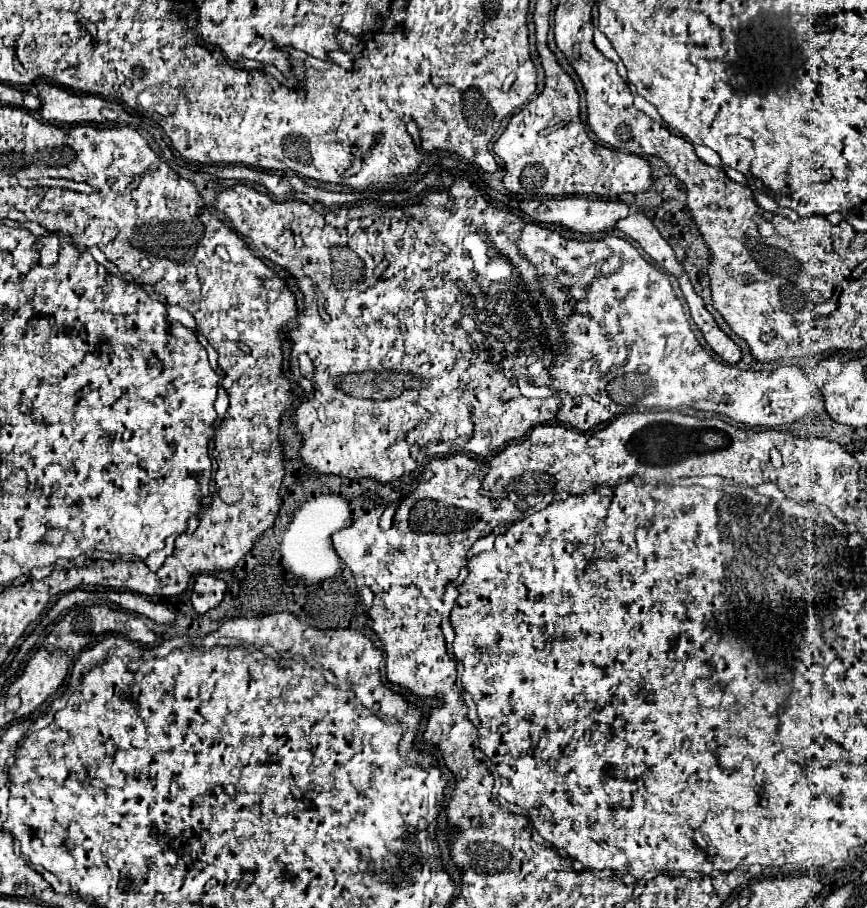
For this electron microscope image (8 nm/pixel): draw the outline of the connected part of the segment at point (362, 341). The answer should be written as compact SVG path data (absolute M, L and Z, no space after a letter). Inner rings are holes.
M455 178L449 190L431 192L425 196L421 204L407 206L405 210L391 210L389 206L375 206L375 204L313 210L303 202L281 202L281 204L273 202L269 196L243 184L237 184L221 192L217 196L215 208L229 216L233 228L241 236L247 236L253 248L261 256L291 272L297 278L299 290L305 294L307 306L303 310L303 328L295 328L289 334L293 340L291 372L305 390L303 402L293 414L293 422L297 426L297 432L303 434L303 448L301 448L303 462L321 474L335 474L351 480L373 478L385 484L399 480L403 474L421 470L423 460L427 460L429 448L443 446L449 452L487 458L493 456L499 450L499 446L509 444L513 440L521 440L533 426L539 424L557 422L549 425L568 424L568 428L589 432L585 430L602 430L623 412L632 411L673 410L697 418L717 418L717 414L721 414L751 428L779 428L781 424L791 424L797 418L805 416L821 400L817 386L809 382L807 376L797 366L783 366L773 372L751 372L751 370L739 370L737 366L721 362L713 358L709 352L705 352L703 346L697 342L695 334L691 332L683 304L675 296L667 274L649 264L641 256L641 252L633 248L629 240L617 236L605 236L601 240L589 240L589 242L565 240L561 234L551 232L541 224L531 224L521 220L517 212L507 212L491 206L475 188L471 188L471 184L465 178ZM465 256L471 256L475 268L465 268ZM475 270L481 276L489 278L491 282L493 280L497 282L497 296L473 296ZM443 312L447 314L445 318L441 318ZM299 354L309 354L309 358L313 360L315 366L313 380L303 378L299 374L299 368L295 368L295 358Z

